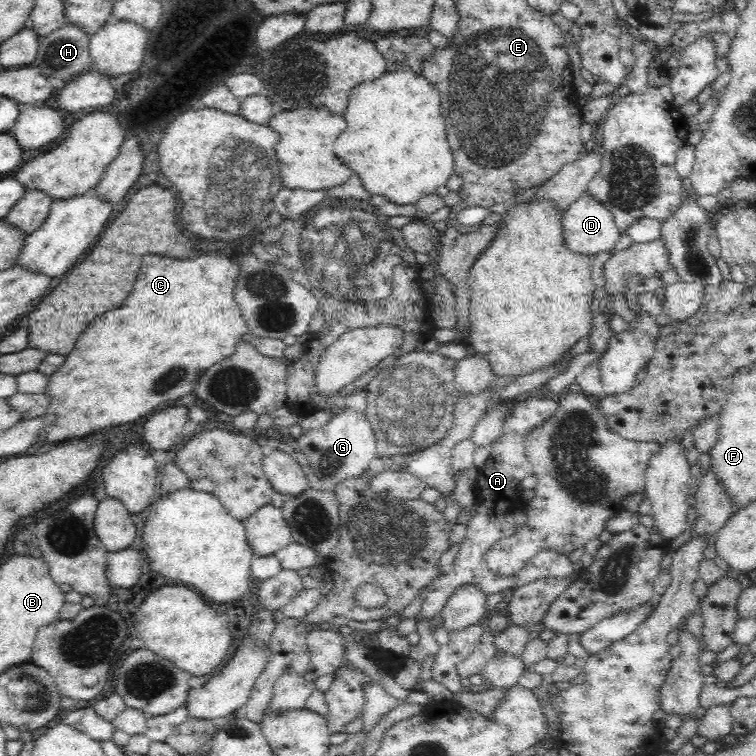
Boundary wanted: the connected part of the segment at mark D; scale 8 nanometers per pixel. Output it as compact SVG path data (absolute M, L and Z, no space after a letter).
M586 192L565 209L562 216L563 237L570 251L594 256L597 252L614 249L622 231L610 210L606 209L606 205L602 204L600 199Z

